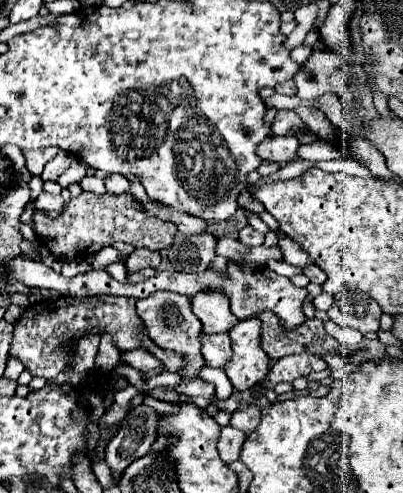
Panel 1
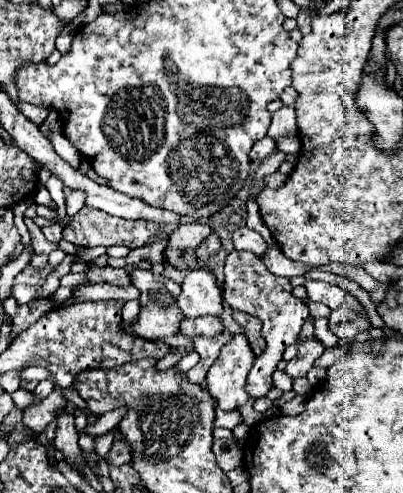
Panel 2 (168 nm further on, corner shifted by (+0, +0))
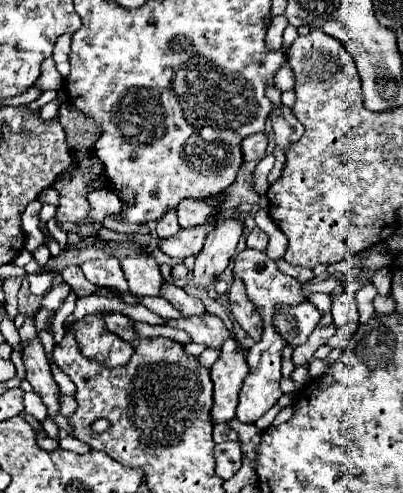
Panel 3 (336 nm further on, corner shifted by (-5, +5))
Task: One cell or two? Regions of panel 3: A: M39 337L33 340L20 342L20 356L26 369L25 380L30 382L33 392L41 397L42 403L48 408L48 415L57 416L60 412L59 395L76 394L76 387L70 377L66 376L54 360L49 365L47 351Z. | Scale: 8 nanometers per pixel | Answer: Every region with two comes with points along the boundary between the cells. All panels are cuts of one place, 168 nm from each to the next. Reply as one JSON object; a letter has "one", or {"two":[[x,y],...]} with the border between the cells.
{"A":{"two":[[50,365],[49,371],[51,376],[61,392]]}}

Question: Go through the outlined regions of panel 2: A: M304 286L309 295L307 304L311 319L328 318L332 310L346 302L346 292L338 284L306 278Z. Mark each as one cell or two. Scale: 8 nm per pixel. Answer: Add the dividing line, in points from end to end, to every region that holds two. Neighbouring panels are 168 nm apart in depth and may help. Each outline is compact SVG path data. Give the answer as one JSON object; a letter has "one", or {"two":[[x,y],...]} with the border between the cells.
{"A":{"two":[[308,300],[323,302],[331,310]]}}

